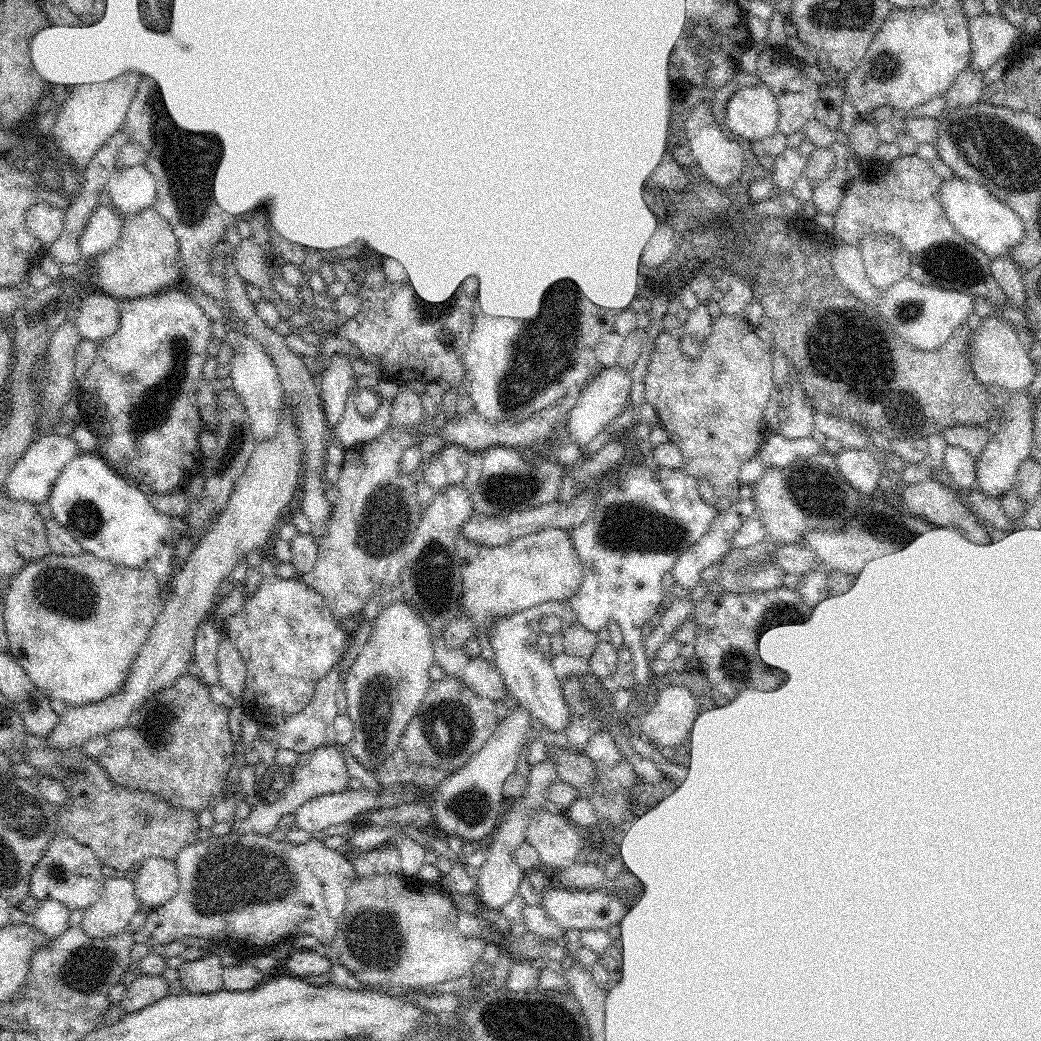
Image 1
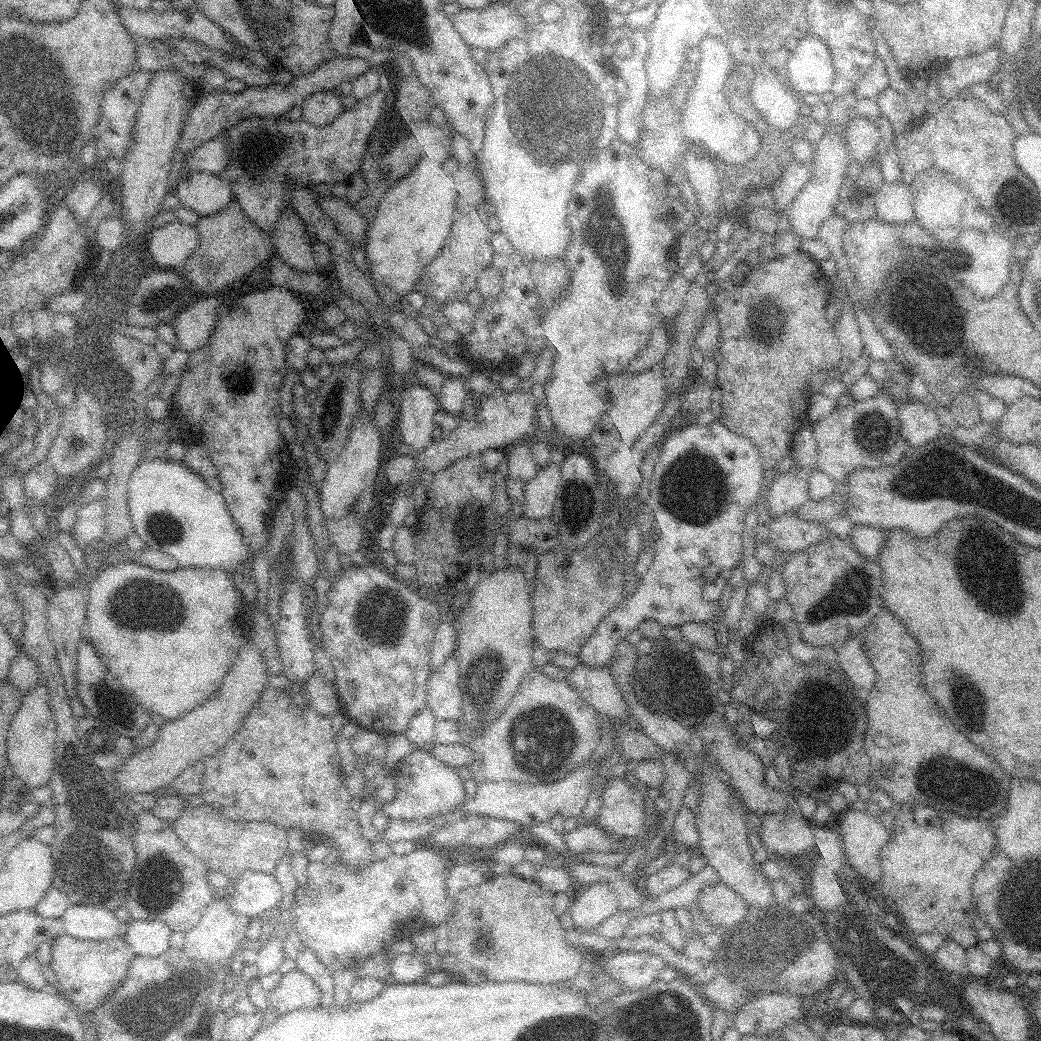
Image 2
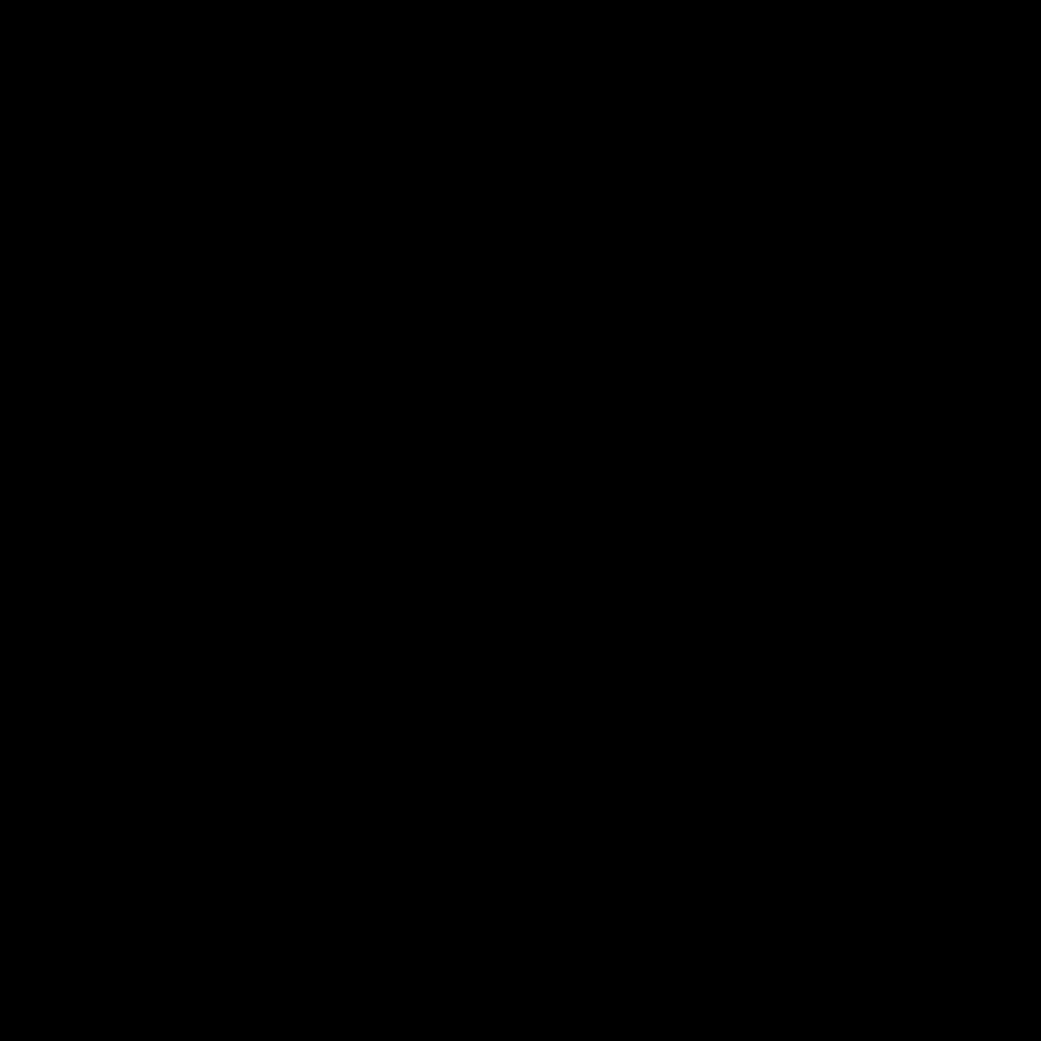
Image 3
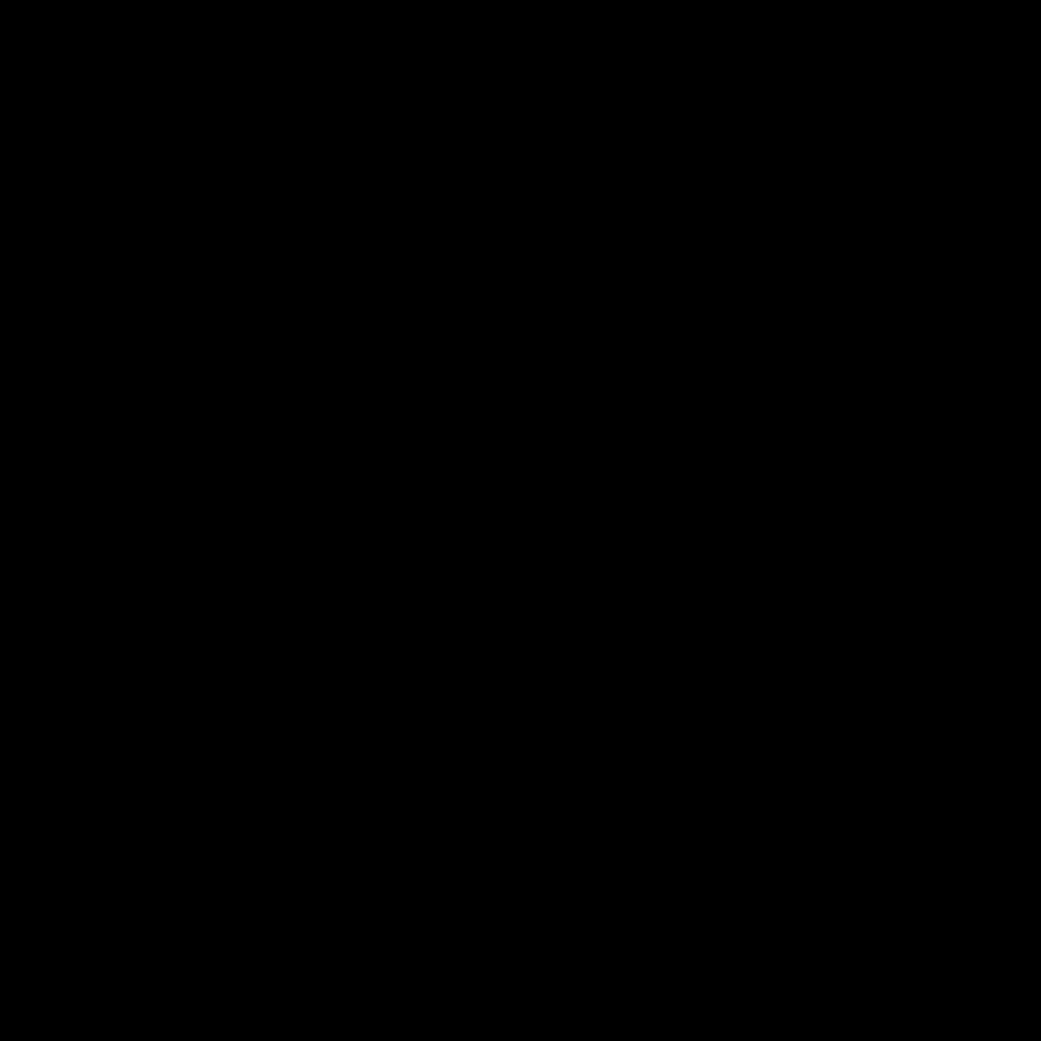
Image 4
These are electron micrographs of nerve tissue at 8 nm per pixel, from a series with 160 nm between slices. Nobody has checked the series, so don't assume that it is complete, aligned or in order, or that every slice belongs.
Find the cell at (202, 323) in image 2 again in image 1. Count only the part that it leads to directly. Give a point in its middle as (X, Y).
(99, 316)

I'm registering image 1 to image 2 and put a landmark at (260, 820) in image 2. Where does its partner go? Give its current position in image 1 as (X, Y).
(162, 815)

